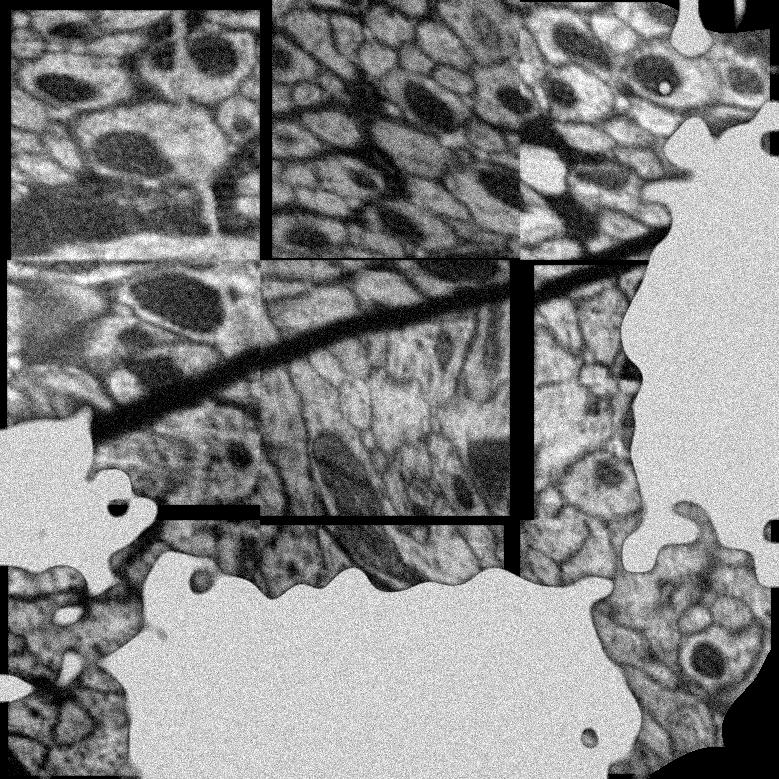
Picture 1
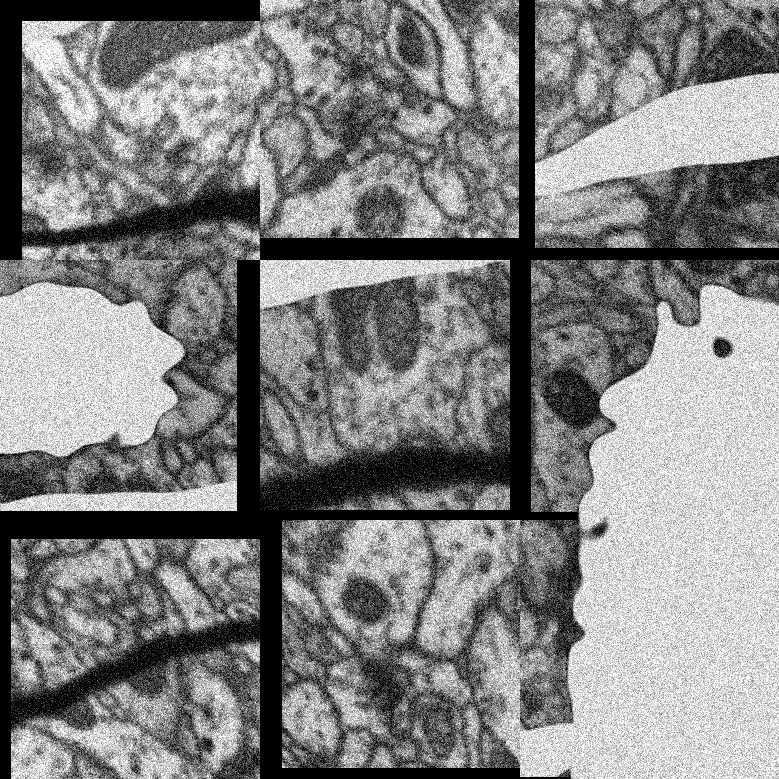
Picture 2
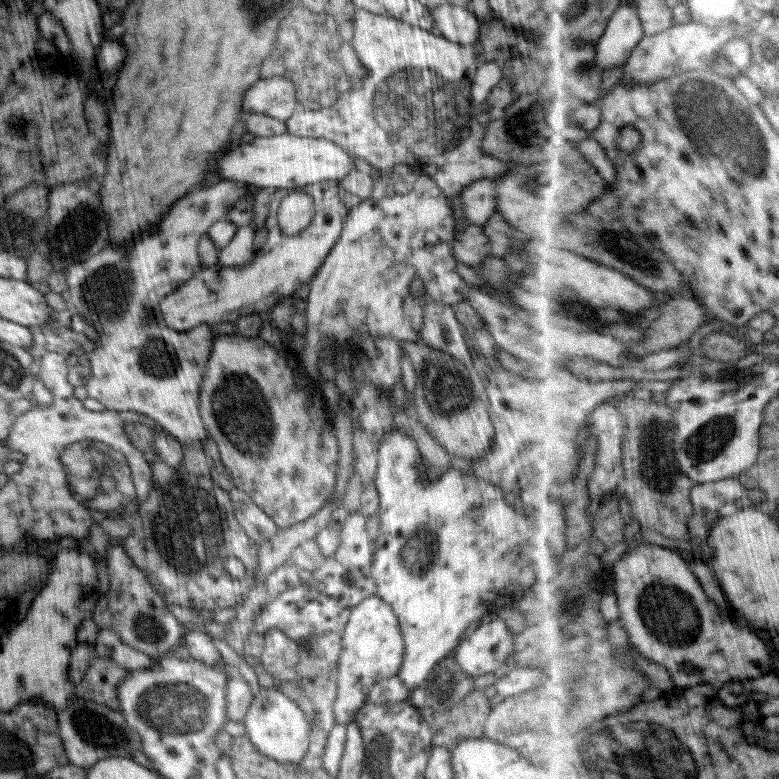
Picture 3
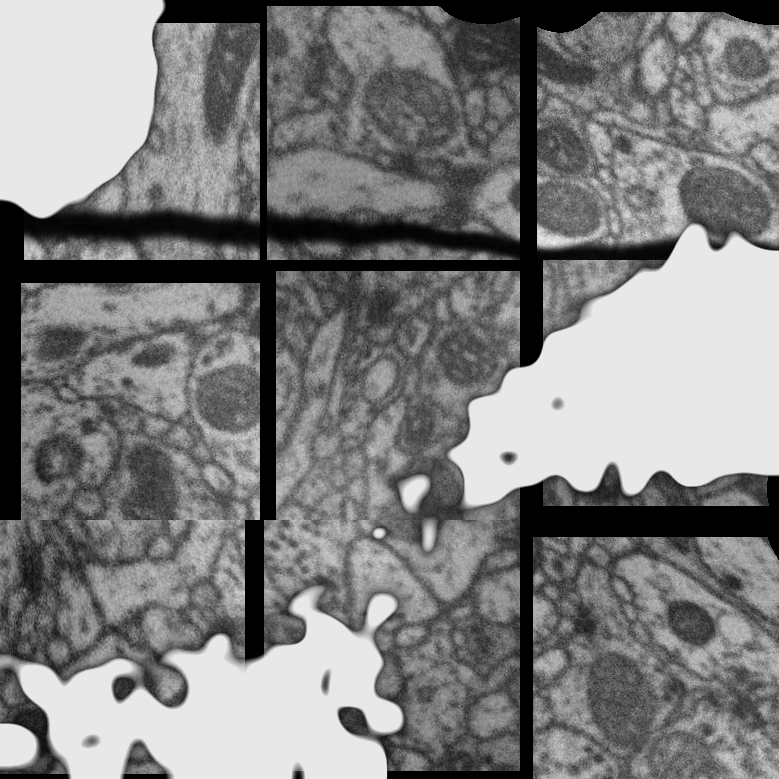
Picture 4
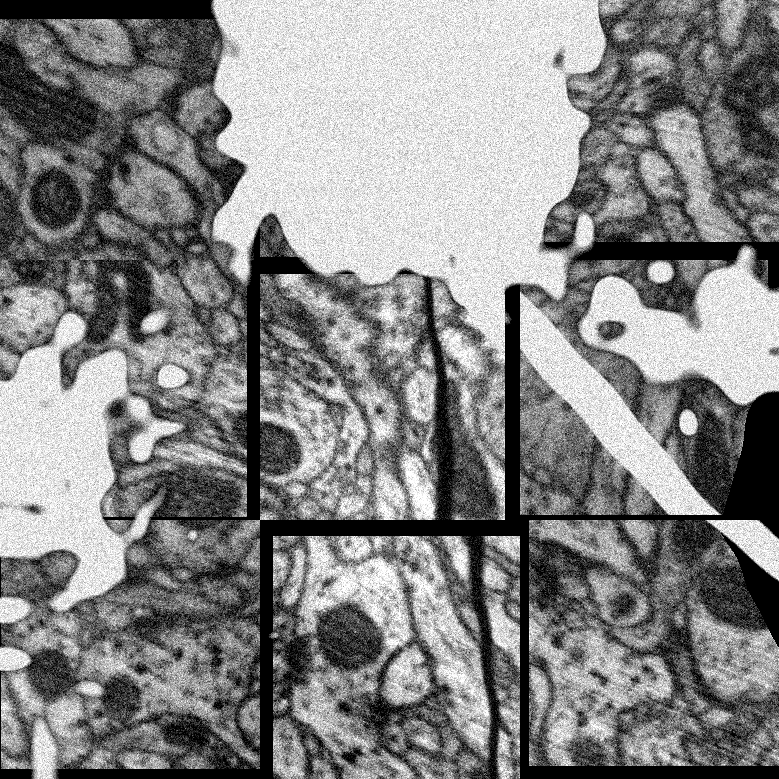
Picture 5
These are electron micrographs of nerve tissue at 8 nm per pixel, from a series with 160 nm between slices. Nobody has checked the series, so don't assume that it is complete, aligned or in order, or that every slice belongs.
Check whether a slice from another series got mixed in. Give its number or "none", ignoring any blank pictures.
1

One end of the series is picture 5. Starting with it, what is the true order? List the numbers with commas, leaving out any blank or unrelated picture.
5, 2, 3, 4

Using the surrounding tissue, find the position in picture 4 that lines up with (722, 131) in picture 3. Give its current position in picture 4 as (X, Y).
(731, 207)

